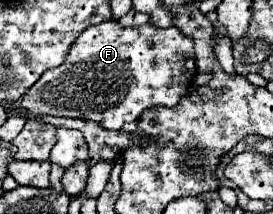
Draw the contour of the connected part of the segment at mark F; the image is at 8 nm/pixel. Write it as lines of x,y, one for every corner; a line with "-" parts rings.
111,20
83,30
79,38
73,42
65,62
57,68
45,70
45,74
21,98
21,106
35,116
51,114
51,116
83,118
99,122
107,130
119,130
123,124
137,120
149,108
177,106
195,74
197,74
195,42
193,38
185,36
179,28
175,26
155,28
151,24
143,24
139,28
133,26
123,28
119,26
117,20

